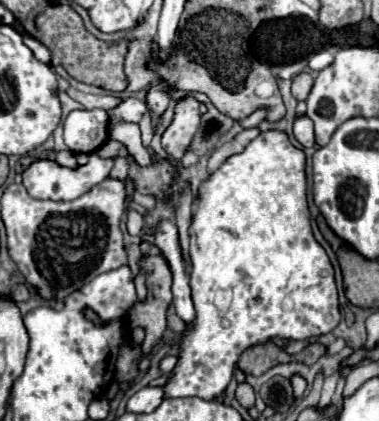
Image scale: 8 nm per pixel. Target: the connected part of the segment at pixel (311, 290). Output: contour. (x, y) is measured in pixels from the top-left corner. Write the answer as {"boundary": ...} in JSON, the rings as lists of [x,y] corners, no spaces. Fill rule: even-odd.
{"boundary":[[[266,131],[266,133],[260,133],[254,141],[250,141],[242,153],[232,155],[220,169],[210,173],[208,179],[202,181],[202,185],[198,187],[198,207],[192,215],[192,225],[188,229],[188,233],[190,233],[190,265],[192,265],[190,287],[192,287],[192,301],[194,301],[196,317],[192,323],[186,325],[186,329],[182,333],[178,363],[172,369],[166,385],[162,387],[164,397],[202,397],[202,399],[212,401],[226,391],[226,387],[232,379],[236,361],[244,349],[258,345],[258,343],[264,343],[268,339],[276,339],[276,337],[290,339],[290,341],[292,339],[302,341],[302,339],[326,335],[338,325],[338,321],[340,321],[340,309],[338,307],[340,305],[338,305],[338,293],[336,293],[336,283],[334,283],[334,269],[332,269],[332,263],[330,263],[326,251],[322,249],[320,243],[316,243],[316,239],[312,235],[310,211],[308,211],[308,201],[306,201],[304,165],[306,165],[304,151],[296,149],[288,141],[288,135],[284,131]]]}

